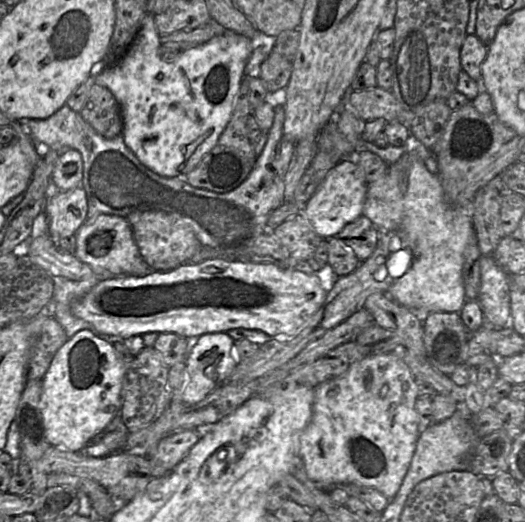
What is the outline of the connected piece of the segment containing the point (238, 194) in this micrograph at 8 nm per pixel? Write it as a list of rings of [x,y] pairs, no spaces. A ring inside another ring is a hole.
[[[64,104],[53,115],[46,119],[28,119],[26,126],[28,132],[44,147],[61,151],[65,148],[77,150],[83,160],[82,187],[86,192],[88,211],[87,222],[93,222],[100,214],[117,215],[127,218],[134,211],[164,211],[178,214],[187,223],[202,246],[207,246],[222,252],[222,258],[228,260],[247,259],[248,249],[255,240],[267,232],[267,220],[270,214],[281,206],[284,201],[284,178],[289,168],[295,143],[288,140],[283,133],[284,107],[278,105],[274,108],[275,116],[268,140],[261,154],[257,156],[255,165],[246,179],[229,192],[217,193],[191,186],[184,177],[163,177],[143,165],[134,153],[126,146],[123,136],[107,139],[98,134],[87,123],[79,112],[73,111]]]

